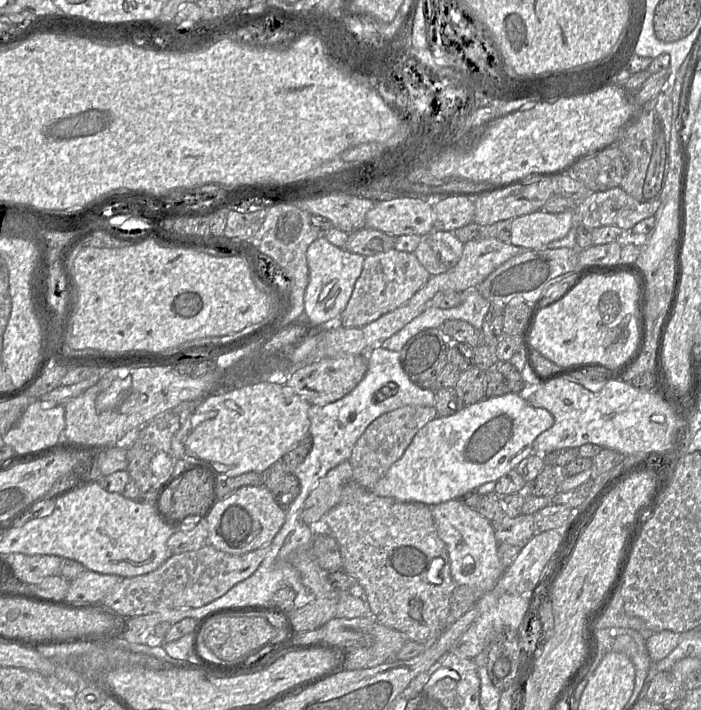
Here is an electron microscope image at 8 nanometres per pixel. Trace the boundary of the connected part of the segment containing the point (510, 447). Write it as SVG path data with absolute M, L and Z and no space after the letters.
M518 393L485 397L451 416L436 417L428 422L416 433L402 457L389 468L371 491L380 497L421 503L429 507L450 500L460 500L465 495L476 492L480 486L496 482L515 469L524 458L534 454L534 441L553 424L554 417L550 412L533 407Z

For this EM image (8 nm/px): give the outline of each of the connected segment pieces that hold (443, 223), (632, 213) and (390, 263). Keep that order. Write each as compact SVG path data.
M455 196L432 203L434 210L434 230L448 231L467 226L474 222L474 198Z
M621 187L594 192L577 205L577 220L587 228L617 226L631 230L638 222L654 216L661 200L639 202Z
M392 248L386 252L367 256L347 306L329 326L363 327L408 302L430 277L430 273L422 266L414 253Z

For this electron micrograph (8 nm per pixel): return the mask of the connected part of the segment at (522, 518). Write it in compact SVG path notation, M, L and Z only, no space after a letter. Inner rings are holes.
M520 514L515 518L506 517L494 525L494 536L499 544L522 548L535 535L534 515Z

